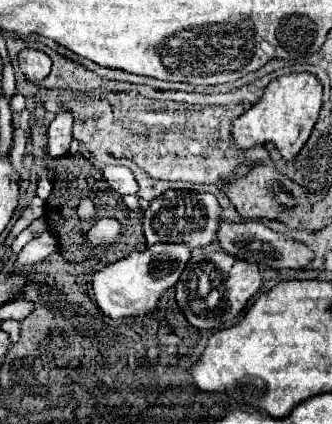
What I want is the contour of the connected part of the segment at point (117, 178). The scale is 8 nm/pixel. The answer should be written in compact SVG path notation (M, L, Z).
M104 167L102 175L108 185L120 195L138 195L138 183L126 167Z

